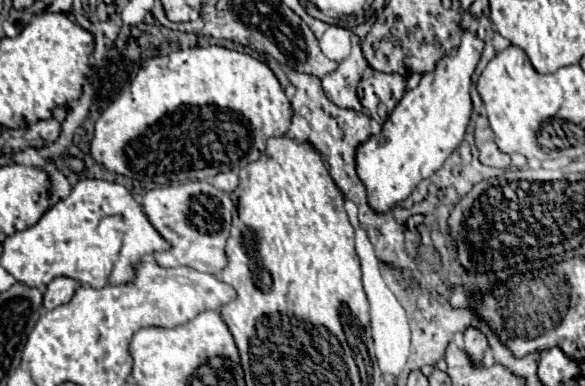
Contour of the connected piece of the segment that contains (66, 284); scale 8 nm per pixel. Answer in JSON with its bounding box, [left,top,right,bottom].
[43,278,79,310]

